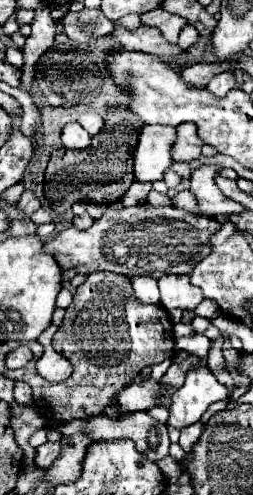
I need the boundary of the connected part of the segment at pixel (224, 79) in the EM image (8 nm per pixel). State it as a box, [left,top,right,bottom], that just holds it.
[206,72,236,96]

